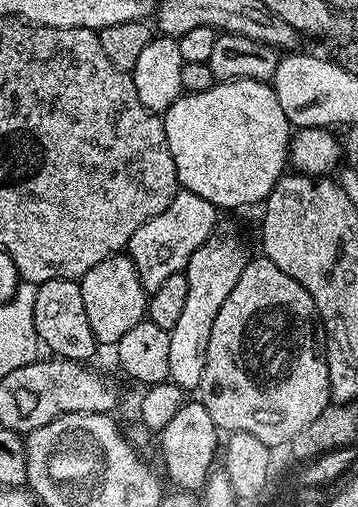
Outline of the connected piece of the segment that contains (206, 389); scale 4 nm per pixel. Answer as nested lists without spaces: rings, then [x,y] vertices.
[[[262,254],[256,256],[256,260],[255,257],[248,259],[245,270],[241,270],[241,278],[237,278],[237,286],[233,286],[229,298],[225,298],[221,310],[217,310],[217,318],[213,322],[213,331],[209,333],[209,350],[205,350],[205,371],[201,374],[201,382],[197,389],[197,395],[199,395],[197,400],[198,403],[205,406],[205,410],[209,410],[209,418],[213,418],[213,422],[224,433],[244,432],[245,434],[253,434],[253,438],[261,438],[261,442],[265,442],[268,448],[278,450],[282,444],[283,447],[290,445],[293,434],[297,434],[297,430],[302,430],[309,422],[313,422],[313,418],[317,418],[317,414],[321,414],[321,410],[325,410],[327,405],[332,403],[329,366],[326,359],[321,355],[320,341],[319,344],[315,341],[317,313],[314,298],[309,294],[309,290],[305,290],[305,286],[301,286],[301,282],[289,278],[289,274],[285,274],[285,270],[279,269],[266,256]]]

